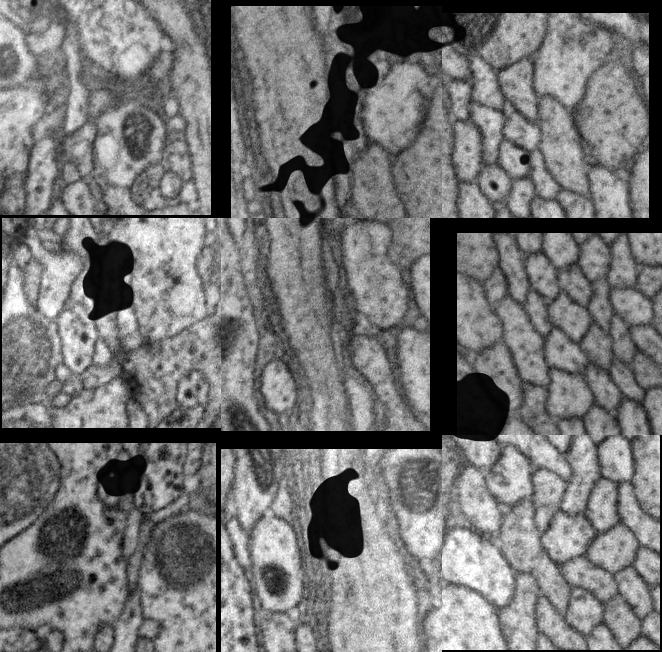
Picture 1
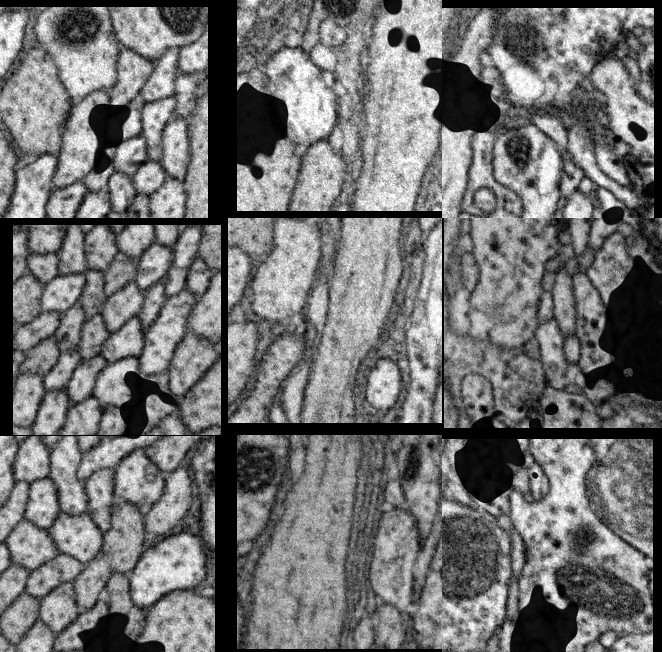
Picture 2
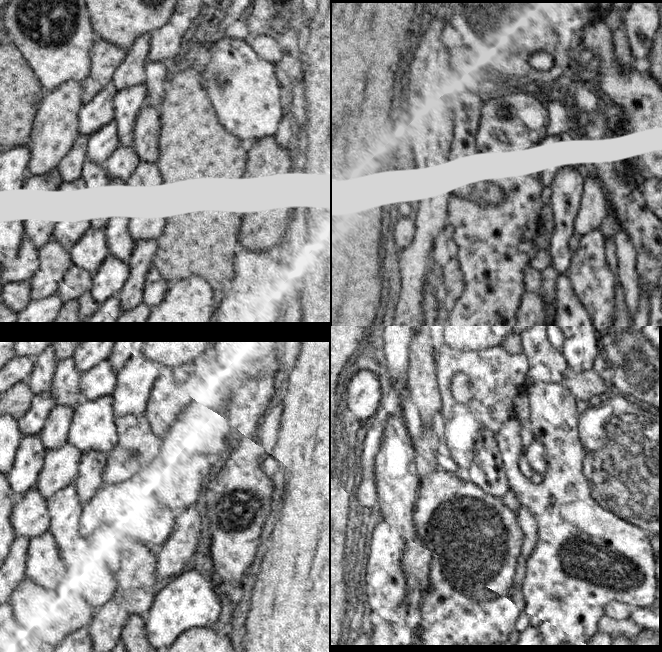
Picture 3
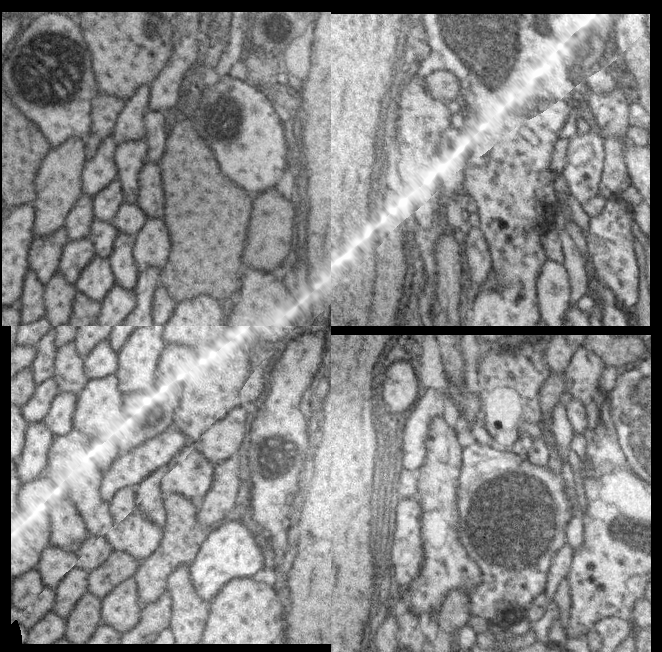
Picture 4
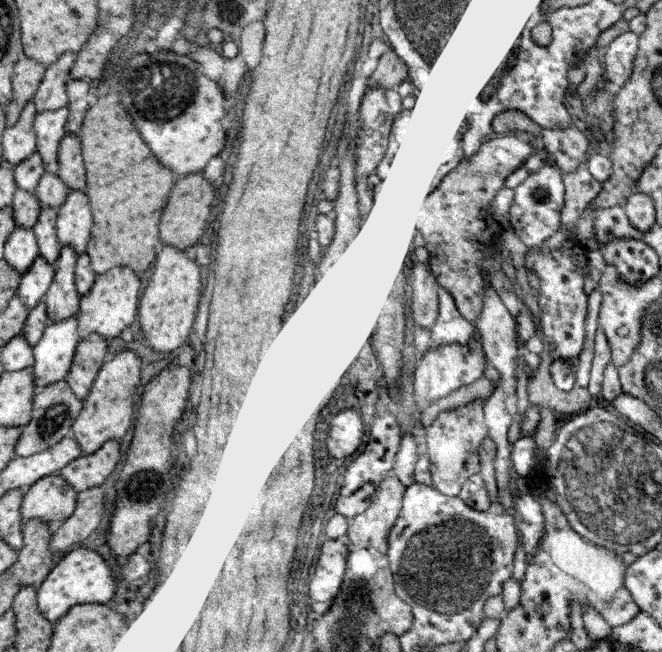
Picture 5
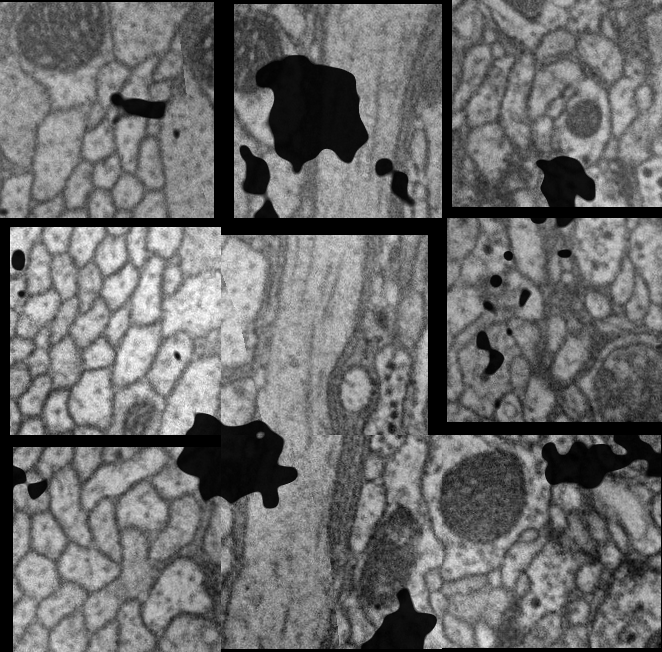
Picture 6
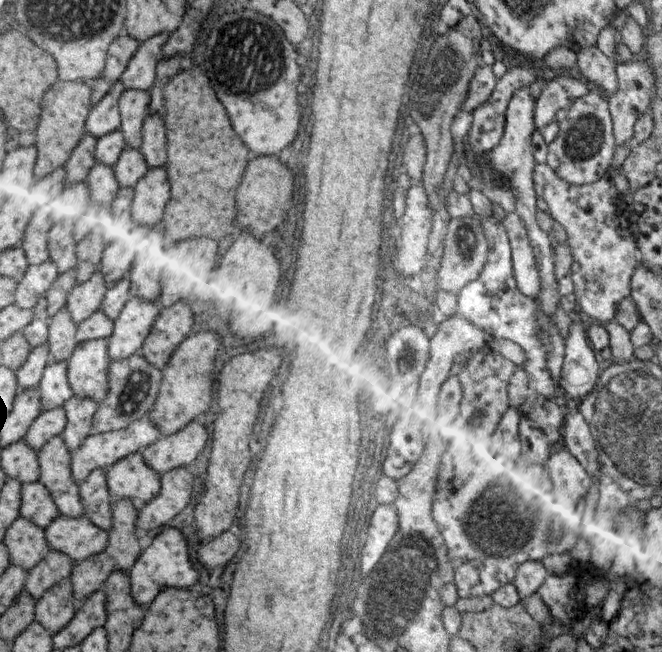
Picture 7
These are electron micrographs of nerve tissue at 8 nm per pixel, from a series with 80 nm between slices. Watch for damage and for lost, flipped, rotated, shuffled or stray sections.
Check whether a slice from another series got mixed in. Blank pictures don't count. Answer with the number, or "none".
none

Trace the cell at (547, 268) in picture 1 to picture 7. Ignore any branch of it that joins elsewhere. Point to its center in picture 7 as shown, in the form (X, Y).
(116, 260)

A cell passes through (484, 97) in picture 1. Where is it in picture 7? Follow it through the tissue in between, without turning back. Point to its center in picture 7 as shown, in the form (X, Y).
(140, 73)

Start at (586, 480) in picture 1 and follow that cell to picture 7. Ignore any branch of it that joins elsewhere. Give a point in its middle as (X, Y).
(54, 458)

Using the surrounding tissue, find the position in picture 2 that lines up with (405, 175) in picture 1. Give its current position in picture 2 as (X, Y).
(297, 162)

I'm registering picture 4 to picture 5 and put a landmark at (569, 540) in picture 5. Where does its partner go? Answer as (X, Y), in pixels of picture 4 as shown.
(632, 486)

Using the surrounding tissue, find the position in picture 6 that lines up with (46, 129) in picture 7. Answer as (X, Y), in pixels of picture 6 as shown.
(36, 161)

